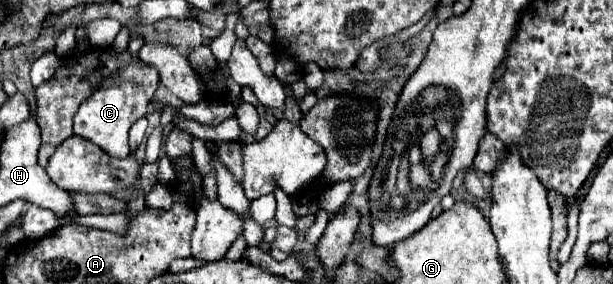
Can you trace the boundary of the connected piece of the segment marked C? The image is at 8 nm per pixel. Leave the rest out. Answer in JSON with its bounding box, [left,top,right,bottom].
[73,59,159,157]

